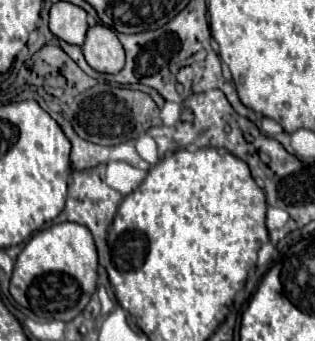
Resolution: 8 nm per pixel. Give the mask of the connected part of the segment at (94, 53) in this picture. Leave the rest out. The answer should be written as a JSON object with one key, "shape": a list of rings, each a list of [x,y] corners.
{"shape":[[[105,24],[91,26],[87,30],[87,38],[81,48],[87,64],[97,72],[117,74],[125,66],[123,46],[117,34]]]}

